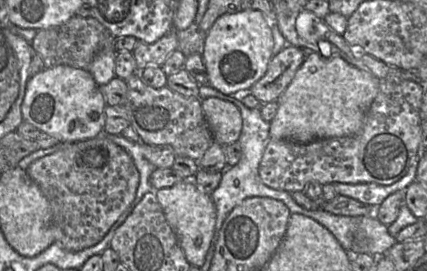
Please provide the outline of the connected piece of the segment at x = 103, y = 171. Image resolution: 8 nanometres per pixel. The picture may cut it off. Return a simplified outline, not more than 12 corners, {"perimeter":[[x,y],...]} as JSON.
{"perimeter":[[106,132],[25,171],[55,243],[98,244],[132,204],[131,156]]}

